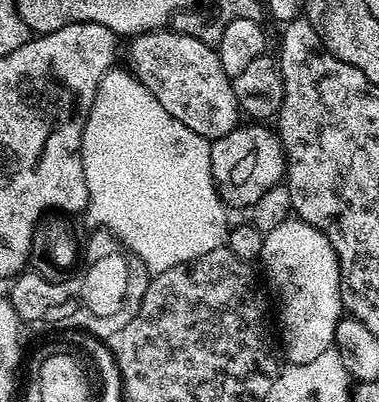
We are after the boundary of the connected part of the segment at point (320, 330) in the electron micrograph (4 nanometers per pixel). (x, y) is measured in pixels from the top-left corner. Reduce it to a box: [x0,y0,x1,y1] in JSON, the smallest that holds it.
[260,218,343,364]

